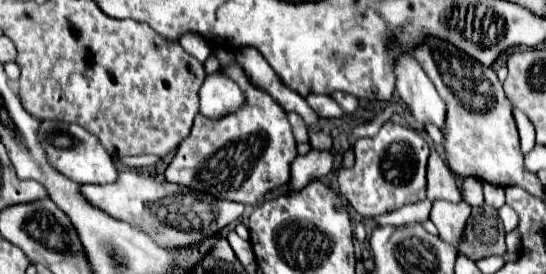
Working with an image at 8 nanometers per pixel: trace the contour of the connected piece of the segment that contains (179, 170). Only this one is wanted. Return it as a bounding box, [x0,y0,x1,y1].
[165,64,297,206]

